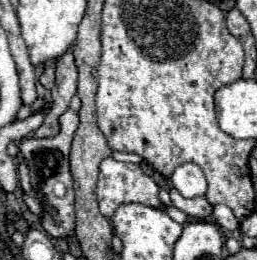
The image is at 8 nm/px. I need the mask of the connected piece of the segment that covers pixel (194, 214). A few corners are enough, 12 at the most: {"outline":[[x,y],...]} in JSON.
{"outline":[[171,188],[173,206],[205,220],[213,210],[205,196],[183,198]]}

